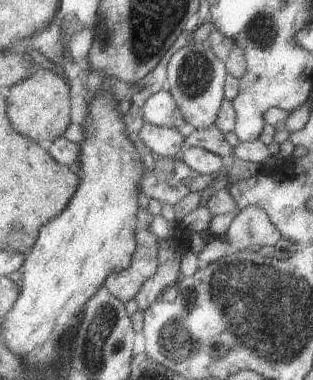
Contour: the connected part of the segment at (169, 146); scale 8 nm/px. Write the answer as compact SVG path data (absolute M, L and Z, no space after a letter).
M145 123L140 128L140 138L152 152L159 156L172 158L180 150L183 138L174 128L160 128Z

